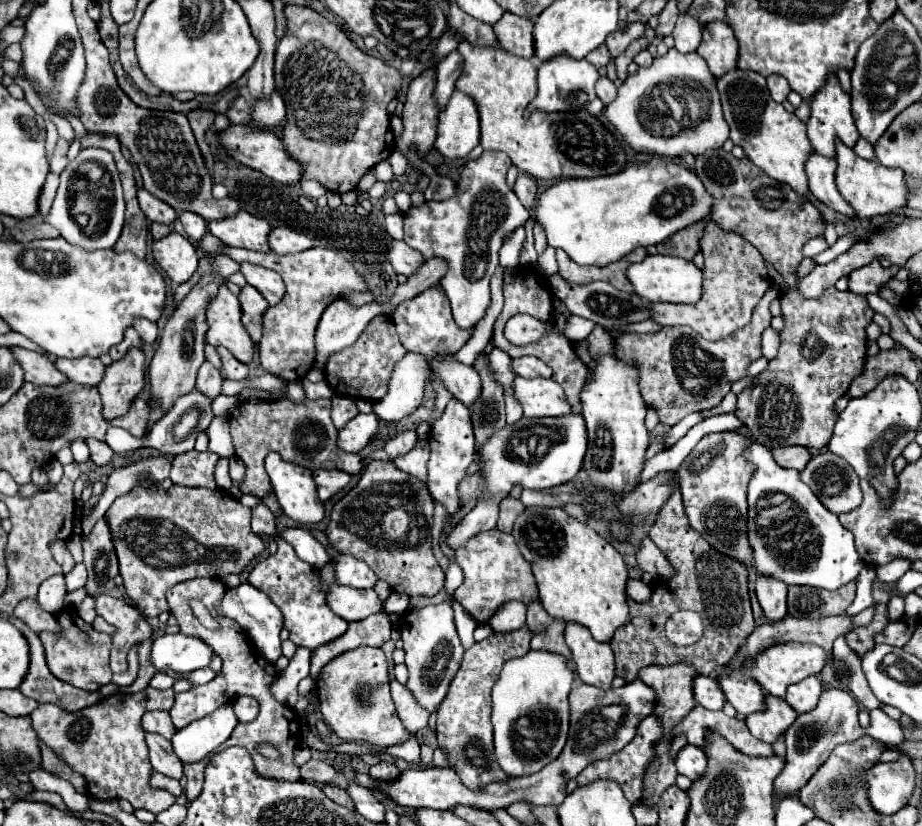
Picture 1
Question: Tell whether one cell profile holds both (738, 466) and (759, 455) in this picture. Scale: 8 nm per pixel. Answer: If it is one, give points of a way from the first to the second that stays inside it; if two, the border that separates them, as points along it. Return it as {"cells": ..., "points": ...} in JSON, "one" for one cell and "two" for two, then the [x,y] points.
{"cells":"two","points":[[751,545],[749,544],[747,536],[747,492],[750,490],[752,477],[756,472],[756,466],[746,457],[746,451],[751,447],[752,441]]}

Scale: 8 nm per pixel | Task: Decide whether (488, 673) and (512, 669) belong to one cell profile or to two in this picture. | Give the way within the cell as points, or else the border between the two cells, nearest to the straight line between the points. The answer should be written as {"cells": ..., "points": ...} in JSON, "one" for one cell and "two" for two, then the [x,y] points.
{"cells":"two","points":[[495,753],[494,728],[491,722],[493,686],[499,679],[503,664],[507,660],[511,660],[511,658],[524,656],[530,649]]}

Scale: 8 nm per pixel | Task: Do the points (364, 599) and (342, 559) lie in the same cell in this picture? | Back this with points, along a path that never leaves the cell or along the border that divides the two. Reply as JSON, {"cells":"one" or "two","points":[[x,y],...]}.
{"cells":"two","points":[[332,561],[334,564],[335,582],[337,582],[337,584],[340,584],[341,586],[348,586],[349,588],[356,588],[357,590],[374,589]]}

